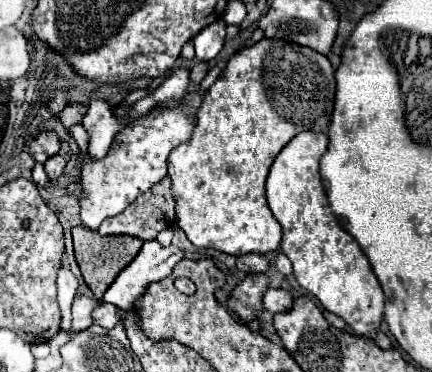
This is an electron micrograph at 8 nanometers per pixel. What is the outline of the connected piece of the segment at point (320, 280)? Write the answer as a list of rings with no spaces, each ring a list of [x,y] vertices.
[[[301,131],[299,135],[295,135],[281,149],[281,153],[275,157],[275,161],[271,165],[271,171],[267,177],[267,201],[269,201],[271,213],[283,227],[281,249],[293,263],[293,275],[295,275],[297,283],[305,291],[315,295],[327,311],[339,315],[357,335],[373,337],[373,333],[379,329],[379,325],[383,321],[385,297],[383,297],[383,289],[381,289],[365,253],[361,253],[361,249],[353,241],[353,237],[339,225],[337,217],[333,215],[333,211],[327,203],[327,193],[323,189],[321,175],[319,175],[319,159],[327,151],[327,143],[329,143],[329,139],[325,133]]]

